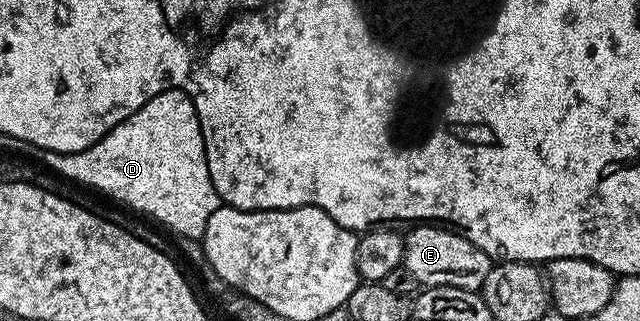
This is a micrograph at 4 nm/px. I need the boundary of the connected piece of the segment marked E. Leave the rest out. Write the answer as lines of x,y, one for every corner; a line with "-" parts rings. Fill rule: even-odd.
416,226
409,232
412,233
404,236
402,266
414,274
417,285
429,288
458,286
462,290
478,290
486,282
486,274
490,274
494,261
465,236
451,232
446,226

